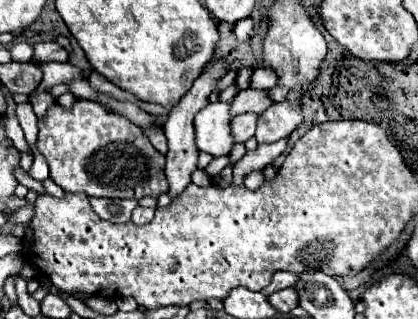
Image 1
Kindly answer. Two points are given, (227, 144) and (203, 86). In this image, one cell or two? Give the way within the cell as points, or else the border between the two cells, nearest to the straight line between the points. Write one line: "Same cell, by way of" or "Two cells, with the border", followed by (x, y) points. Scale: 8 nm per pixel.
Two cells, with the border (200, 151), (197, 148), (197, 145), (195, 144), (194, 117), (197, 115), (197, 112), (199, 112), (201, 108), (207, 106), (208, 103)

